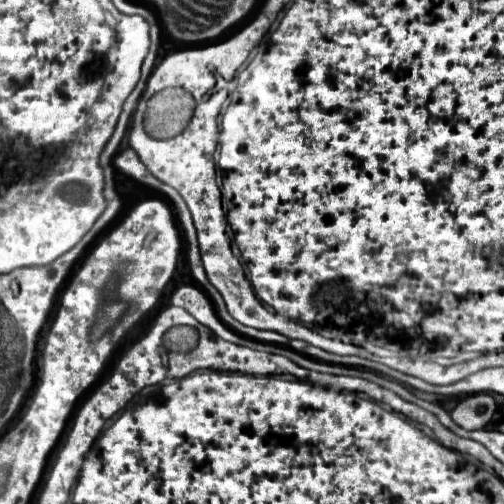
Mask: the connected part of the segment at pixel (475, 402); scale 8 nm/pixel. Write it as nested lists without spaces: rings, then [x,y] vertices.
[[[476,394],[462,400],[454,410],[454,422],[466,430],[480,430],[484,428],[496,412],[496,402],[490,394]]]

